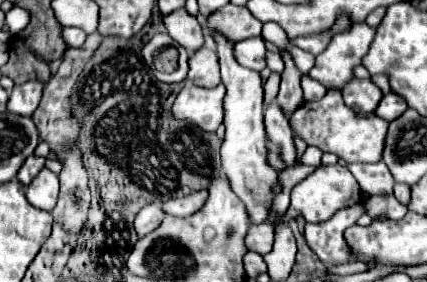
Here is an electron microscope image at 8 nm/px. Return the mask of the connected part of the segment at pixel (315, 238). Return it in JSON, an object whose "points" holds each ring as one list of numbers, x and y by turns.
{"points":[[363,204,347,206,333,214,329,220,319,224,305,226,305,240,309,248,319,256,325,264,347,264,355,262,353,252,349,252,349,244,345,244,345,230,357,222,359,216,365,214]]}

